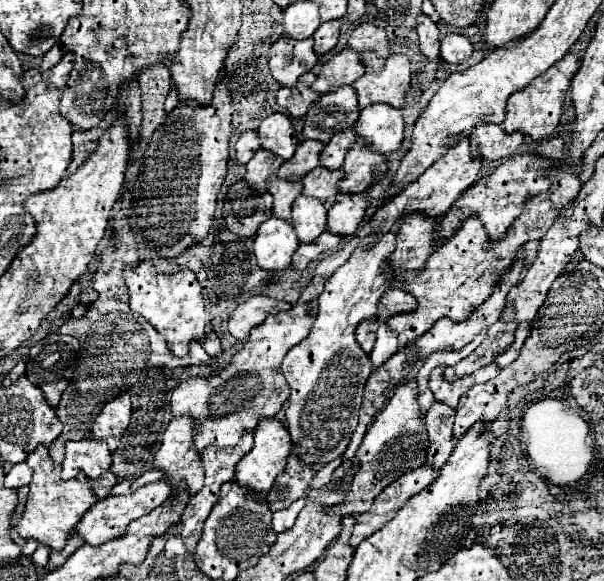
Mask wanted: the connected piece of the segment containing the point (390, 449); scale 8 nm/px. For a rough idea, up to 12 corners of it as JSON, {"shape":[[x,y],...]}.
{"shape":[[416,381],[370,423],[350,491],[372,507],[388,483],[426,459]]}

